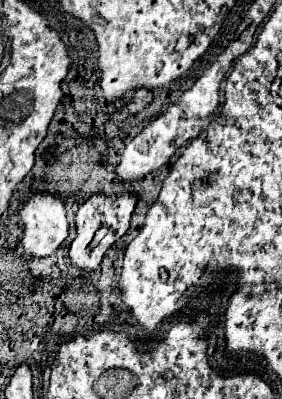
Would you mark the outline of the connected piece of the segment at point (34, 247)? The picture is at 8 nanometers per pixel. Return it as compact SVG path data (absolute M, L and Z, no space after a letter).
M35 194L35 196L31 196L31 200L25 202L23 208L21 208L21 222L25 224L21 242L23 242L25 252L31 254L31 256L49 256L49 254L53 254L69 234L65 204L63 204L61 198L57 198L53 194Z

